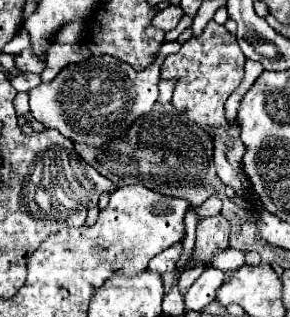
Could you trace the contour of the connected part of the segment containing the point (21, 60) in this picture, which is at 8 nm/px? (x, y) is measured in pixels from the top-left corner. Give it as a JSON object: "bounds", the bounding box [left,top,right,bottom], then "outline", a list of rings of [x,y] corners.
{"bounds":[16,49,46,73],"outline":[[[24,49],[22,53],[16,55],[16,69],[20,71],[32,71],[32,73],[42,73],[42,69],[46,67],[44,61],[40,61],[36,55],[32,55],[30,49]]]}

